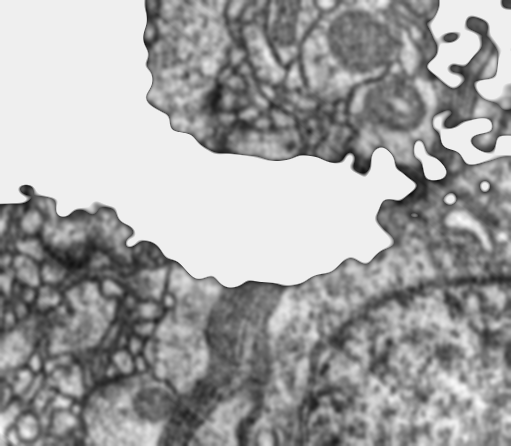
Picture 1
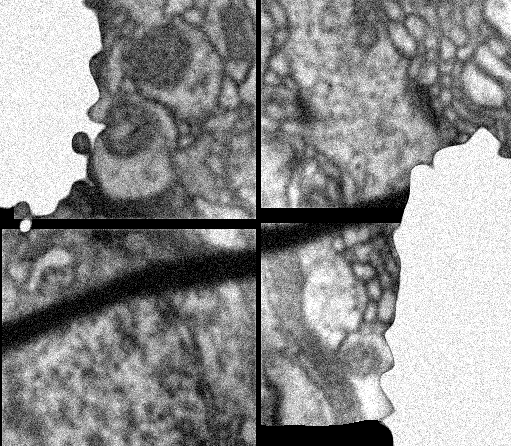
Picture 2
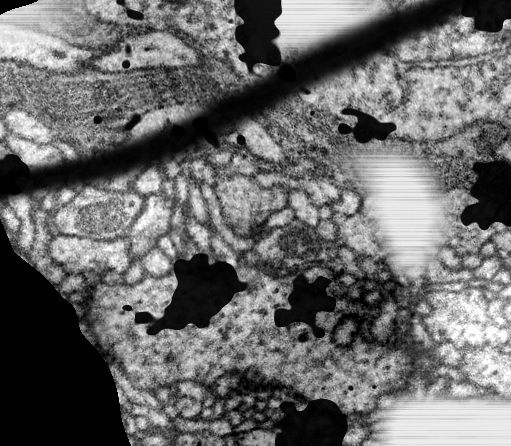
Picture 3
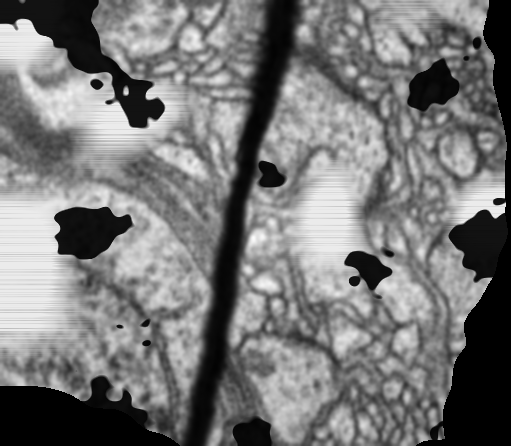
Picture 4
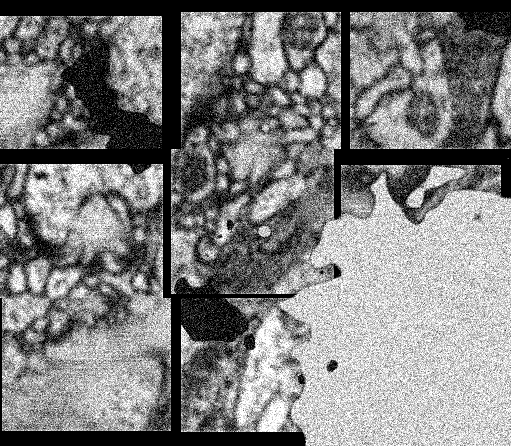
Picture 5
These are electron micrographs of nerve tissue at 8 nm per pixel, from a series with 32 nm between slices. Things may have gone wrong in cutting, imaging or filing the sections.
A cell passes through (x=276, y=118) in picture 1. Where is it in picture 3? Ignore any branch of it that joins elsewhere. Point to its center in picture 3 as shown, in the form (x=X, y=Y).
(x=200, y=172)

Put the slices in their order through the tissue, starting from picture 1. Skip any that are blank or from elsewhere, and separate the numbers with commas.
1, 2, 3, 4, 5

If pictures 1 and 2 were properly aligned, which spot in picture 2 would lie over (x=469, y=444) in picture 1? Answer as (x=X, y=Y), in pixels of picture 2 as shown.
(x=39, y=415)

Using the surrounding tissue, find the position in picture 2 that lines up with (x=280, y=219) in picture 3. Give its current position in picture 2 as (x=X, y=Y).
(x=294, y=195)

